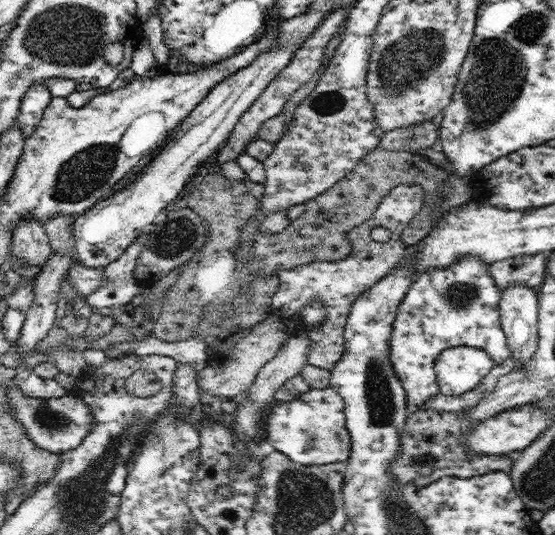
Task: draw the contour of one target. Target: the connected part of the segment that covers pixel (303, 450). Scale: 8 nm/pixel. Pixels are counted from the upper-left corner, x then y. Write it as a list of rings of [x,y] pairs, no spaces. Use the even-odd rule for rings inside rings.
[[[331,387],[308,389],[298,400],[278,402],[264,419],[264,441],[274,446],[299,465],[325,465],[335,461],[347,463],[351,452],[351,436],[345,424],[345,406],[342,396]]]

